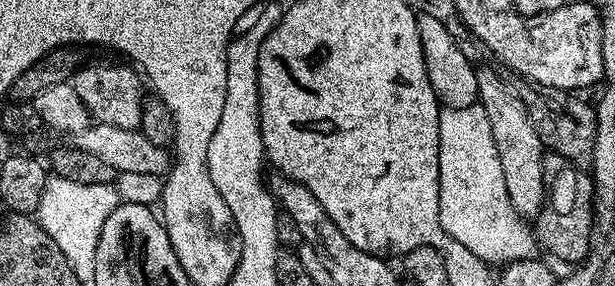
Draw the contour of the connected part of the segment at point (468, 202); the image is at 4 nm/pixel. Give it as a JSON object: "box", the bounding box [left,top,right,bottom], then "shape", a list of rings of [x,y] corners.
{"box":[438,105,538,264],"shape":[[[480,105],[466,108],[443,107],[440,111],[440,131],[438,132],[438,168],[440,169],[440,227],[458,244],[466,244],[474,256],[489,264],[522,262],[533,257],[538,243],[528,230],[525,221],[510,204],[506,192],[506,176],[502,170],[502,160],[494,144],[494,132],[490,132],[490,119]]]}

